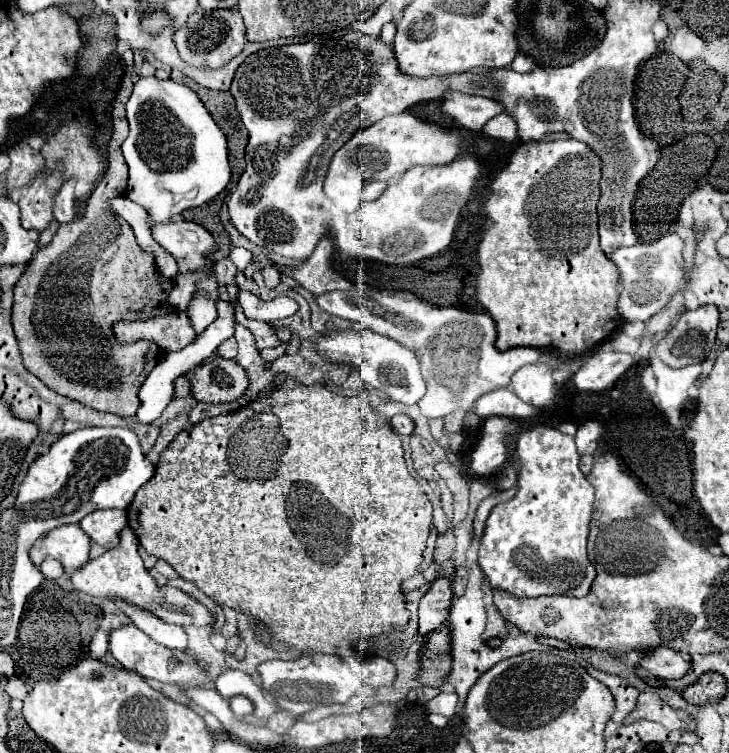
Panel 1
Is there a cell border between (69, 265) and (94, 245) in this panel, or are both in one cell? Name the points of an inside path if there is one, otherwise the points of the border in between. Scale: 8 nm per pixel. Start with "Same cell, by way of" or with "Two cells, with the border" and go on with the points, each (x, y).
Same cell, by way of (85, 259)

